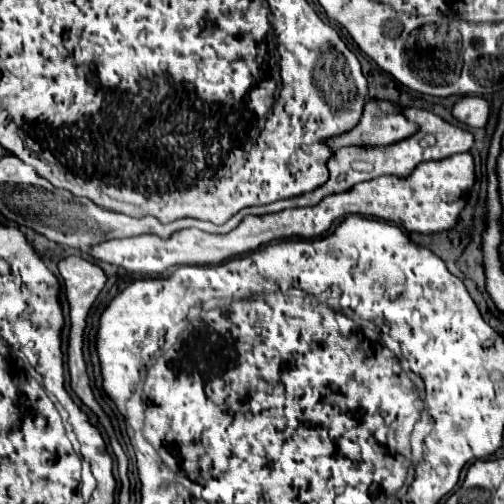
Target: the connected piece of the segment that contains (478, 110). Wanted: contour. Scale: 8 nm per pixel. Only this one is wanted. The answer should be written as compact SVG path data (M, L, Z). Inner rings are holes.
M464 97L452 109L454 117L470 127L484 127L490 119L492 105L482 97Z

